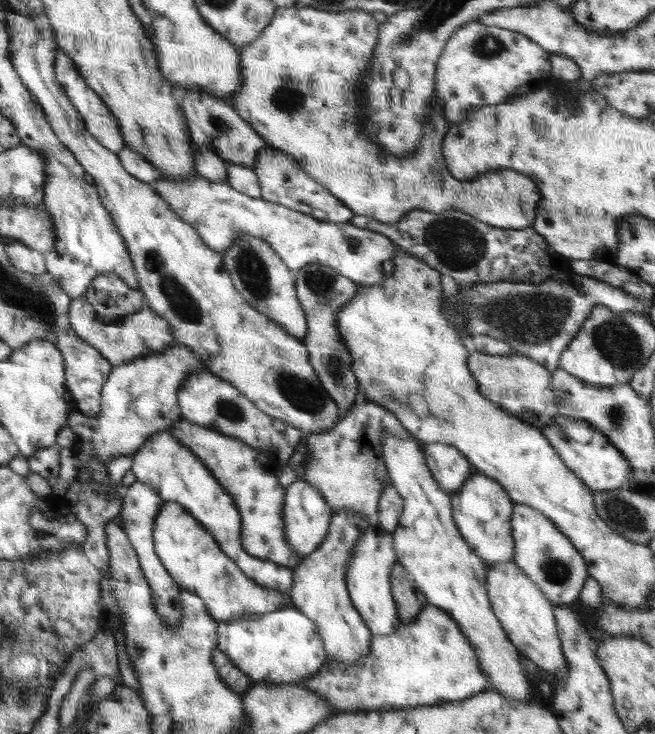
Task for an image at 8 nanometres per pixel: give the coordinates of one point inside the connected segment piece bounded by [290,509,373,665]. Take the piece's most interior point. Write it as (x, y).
(319, 591)

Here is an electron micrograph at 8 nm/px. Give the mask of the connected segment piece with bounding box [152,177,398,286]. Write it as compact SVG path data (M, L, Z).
M192 177L184 181L160 178L152 185L166 200L168 208L199 232L206 246L219 253L230 248L238 236L254 235L266 240L293 272L308 263L322 263L347 279L366 286L382 282L386 278L382 264L396 256L398 246L381 232L360 228L352 222L336 224L318 220L284 205L238 192L228 183Z

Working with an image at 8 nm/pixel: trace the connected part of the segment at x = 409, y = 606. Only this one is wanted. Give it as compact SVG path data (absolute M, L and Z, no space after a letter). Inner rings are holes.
M396 562L391 572L391 586L398 619L402 624L410 624L427 604L423 592L409 579L410 574Z

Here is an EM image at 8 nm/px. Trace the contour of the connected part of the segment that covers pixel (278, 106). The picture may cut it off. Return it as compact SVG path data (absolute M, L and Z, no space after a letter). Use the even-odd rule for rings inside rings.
M299 5L277 7L272 21L255 42L239 50L243 84L230 98L230 106L250 125L250 128L254 129L254 132L268 141L268 146L290 154L308 176L322 184L322 187L328 189L358 216L374 217L381 223L392 224L402 219L402 215L414 207L430 212L442 212L454 208L466 211L492 227L511 229L530 227L541 199L540 191L530 177L512 169L490 170L464 181L450 175L442 156L442 144L450 124L444 117L442 103L438 103L438 95L430 101L430 119L422 127L422 135L418 139L418 149L414 151L414 155L404 155L400 158L390 155L370 137L366 138L366 135L362 134L364 105L360 101L360 86L362 86L362 76L366 74L366 62L370 64L370 58L374 54L379 29L380 25L372 14L363 10L327 12ZM316 72L336 72L342 78L346 78L350 82L348 104L342 104L338 108L328 108L318 100L320 106L316 104L314 108Z

